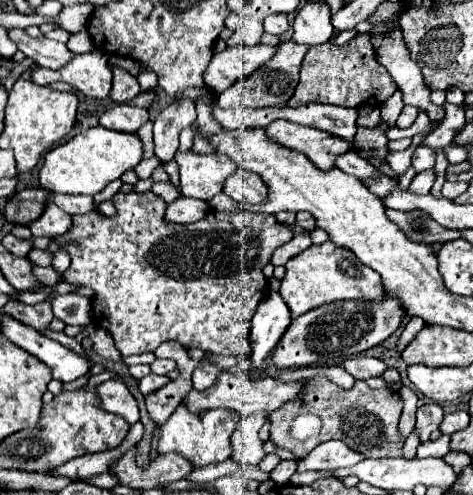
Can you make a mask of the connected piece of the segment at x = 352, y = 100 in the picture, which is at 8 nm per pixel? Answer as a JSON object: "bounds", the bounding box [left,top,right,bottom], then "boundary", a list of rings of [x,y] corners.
{"bounds":[288,34,397,108],"boundary":[[[358,34],[344,46],[326,42],[310,48],[302,60],[300,84],[296,86],[296,92],[288,100],[288,104],[300,106],[306,102],[324,102],[348,108],[358,108],[360,104],[380,106],[397,89],[397,85],[387,70],[374,58],[368,34]]]}

